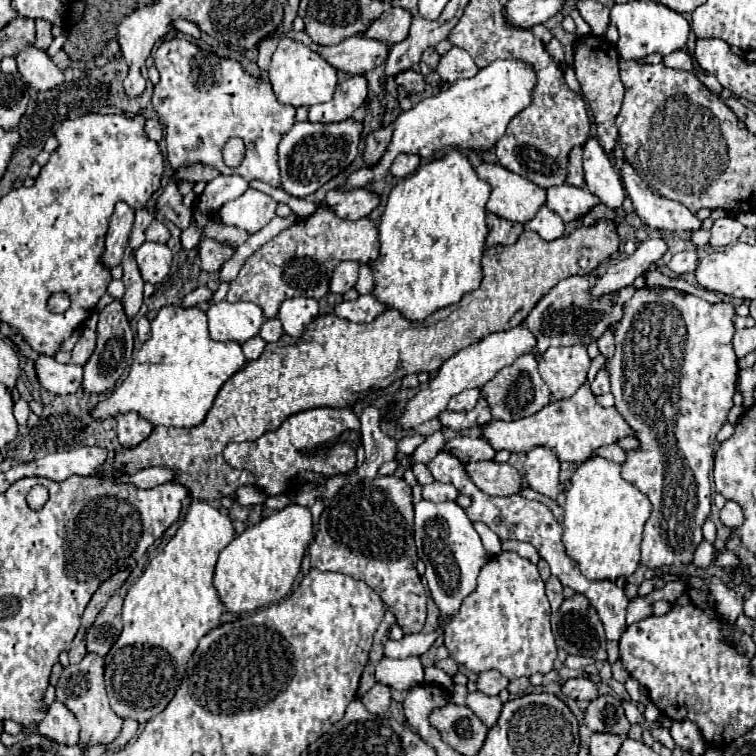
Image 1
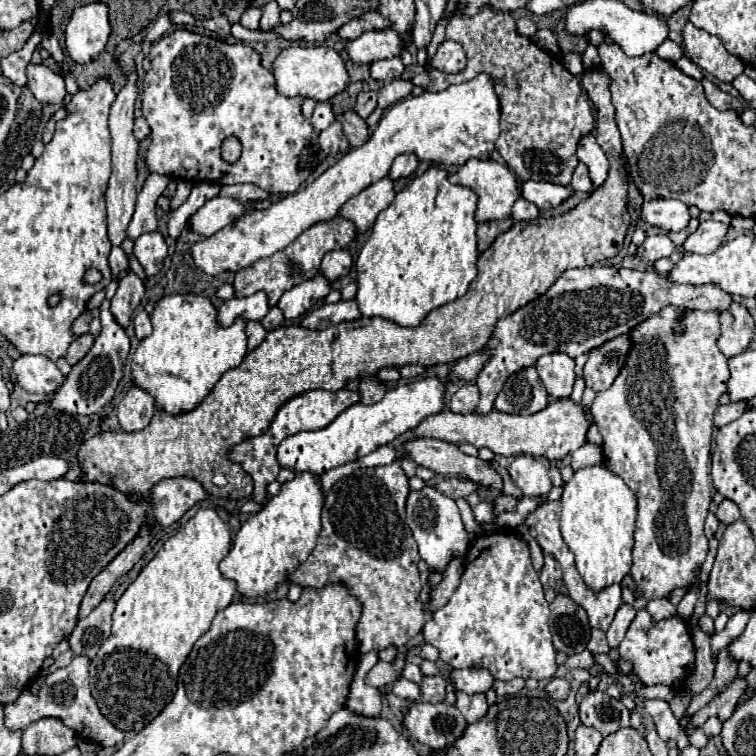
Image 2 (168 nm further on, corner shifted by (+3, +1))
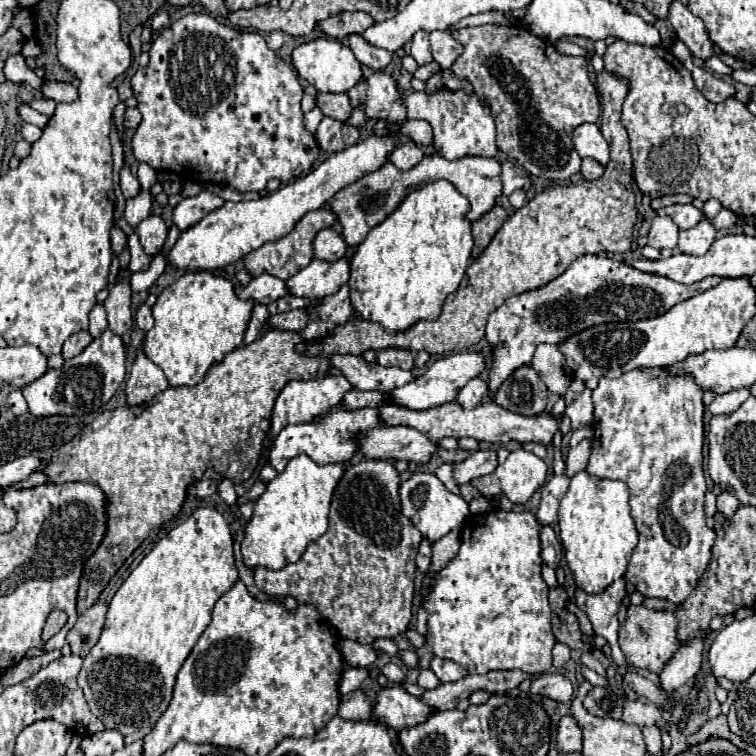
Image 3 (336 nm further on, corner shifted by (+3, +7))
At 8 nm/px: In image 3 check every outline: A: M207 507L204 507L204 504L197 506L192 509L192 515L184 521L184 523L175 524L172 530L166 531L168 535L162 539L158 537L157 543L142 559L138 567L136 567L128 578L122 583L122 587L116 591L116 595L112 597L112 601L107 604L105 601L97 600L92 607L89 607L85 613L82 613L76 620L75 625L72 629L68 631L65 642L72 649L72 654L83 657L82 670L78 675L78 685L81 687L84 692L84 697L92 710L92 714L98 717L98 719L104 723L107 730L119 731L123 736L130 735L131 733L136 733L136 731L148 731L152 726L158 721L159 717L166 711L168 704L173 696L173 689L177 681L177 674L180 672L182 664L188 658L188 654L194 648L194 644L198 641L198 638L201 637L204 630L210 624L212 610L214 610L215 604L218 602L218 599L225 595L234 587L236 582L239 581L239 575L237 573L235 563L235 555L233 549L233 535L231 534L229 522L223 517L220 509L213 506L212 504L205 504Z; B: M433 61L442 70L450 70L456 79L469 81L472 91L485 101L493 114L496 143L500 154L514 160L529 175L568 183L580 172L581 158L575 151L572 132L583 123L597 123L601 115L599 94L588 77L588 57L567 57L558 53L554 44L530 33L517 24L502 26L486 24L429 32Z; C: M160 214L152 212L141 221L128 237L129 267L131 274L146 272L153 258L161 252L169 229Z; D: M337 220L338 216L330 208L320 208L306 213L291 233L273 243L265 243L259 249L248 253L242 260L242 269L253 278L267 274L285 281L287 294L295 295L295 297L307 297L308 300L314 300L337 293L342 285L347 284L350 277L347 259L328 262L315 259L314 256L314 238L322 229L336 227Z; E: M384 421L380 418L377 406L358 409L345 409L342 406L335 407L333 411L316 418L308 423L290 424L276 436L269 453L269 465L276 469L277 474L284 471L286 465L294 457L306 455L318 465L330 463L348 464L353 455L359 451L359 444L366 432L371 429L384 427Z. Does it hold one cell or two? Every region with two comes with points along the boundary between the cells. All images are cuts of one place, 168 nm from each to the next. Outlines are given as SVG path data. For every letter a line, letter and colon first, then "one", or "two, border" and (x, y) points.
A: two, border (108, 604), (99, 636), (85, 657)
B: two, border (451, 29), (450, 34), (461, 45), (462, 51), (448, 67), (449, 69)
C: two, border (135, 231), (141, 249), (147, 255), (153, 257)
D: two, border (314, 259), (299, 269), (285, 281)
E: one

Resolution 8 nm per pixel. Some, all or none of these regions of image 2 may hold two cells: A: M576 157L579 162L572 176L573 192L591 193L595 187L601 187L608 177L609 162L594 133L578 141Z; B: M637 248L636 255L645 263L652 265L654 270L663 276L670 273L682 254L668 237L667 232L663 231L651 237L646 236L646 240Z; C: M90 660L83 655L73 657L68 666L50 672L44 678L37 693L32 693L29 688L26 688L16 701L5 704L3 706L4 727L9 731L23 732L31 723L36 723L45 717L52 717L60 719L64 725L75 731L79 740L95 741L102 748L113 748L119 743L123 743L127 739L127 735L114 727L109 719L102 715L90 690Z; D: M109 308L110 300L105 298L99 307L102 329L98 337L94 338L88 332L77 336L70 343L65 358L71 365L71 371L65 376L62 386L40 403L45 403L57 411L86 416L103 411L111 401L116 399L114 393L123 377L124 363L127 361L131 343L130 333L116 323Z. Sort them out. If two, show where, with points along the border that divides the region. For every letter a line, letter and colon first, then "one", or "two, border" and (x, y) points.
A: two, border (579, 162), (582, 162), (587, 167), (589, 178), (594, 187)
B: two, border (678, 250), (669, 256), (659, 258), (652, 265)
C: one
D: two, border (95, 338), (85, 355), (71, 366)

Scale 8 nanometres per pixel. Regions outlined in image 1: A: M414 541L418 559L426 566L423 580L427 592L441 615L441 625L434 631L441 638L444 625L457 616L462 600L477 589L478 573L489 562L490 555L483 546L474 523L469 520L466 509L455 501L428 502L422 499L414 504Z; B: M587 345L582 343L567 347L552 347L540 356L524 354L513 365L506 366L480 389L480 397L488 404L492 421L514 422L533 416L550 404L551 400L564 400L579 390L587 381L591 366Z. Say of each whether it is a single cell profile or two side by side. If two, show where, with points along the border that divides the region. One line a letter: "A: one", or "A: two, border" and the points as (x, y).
A: one
B: two, border (539, 356), (537, 359), (538, 374), (550, 391), (551, 399)

